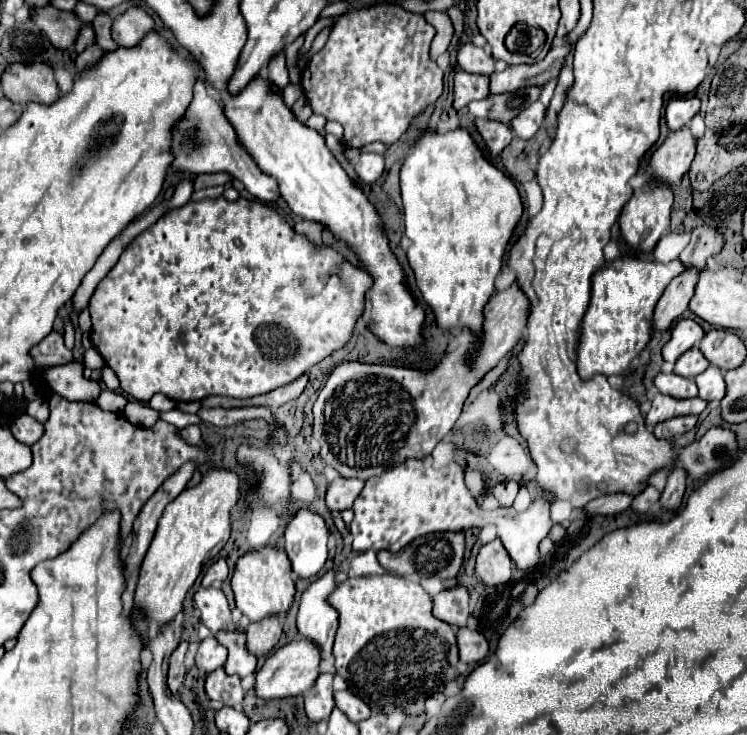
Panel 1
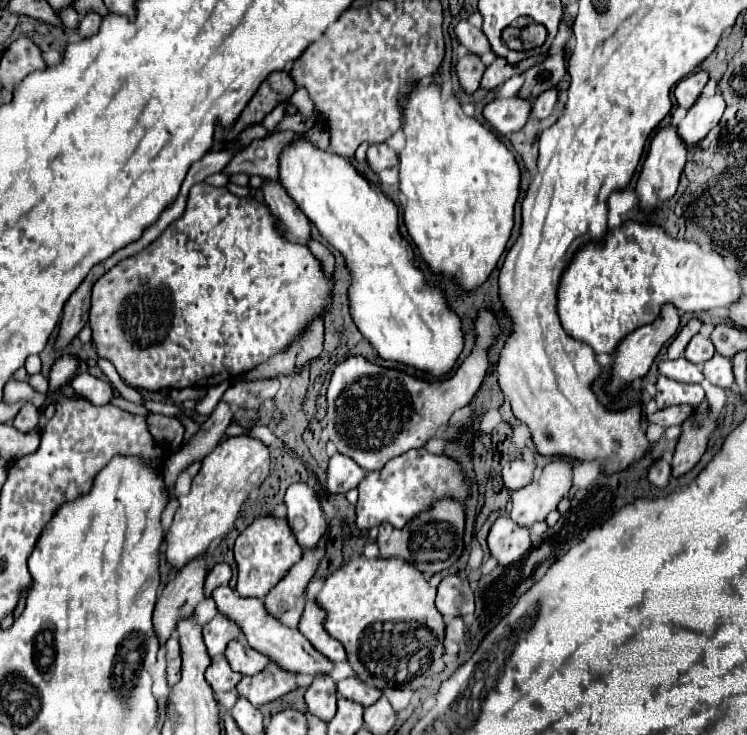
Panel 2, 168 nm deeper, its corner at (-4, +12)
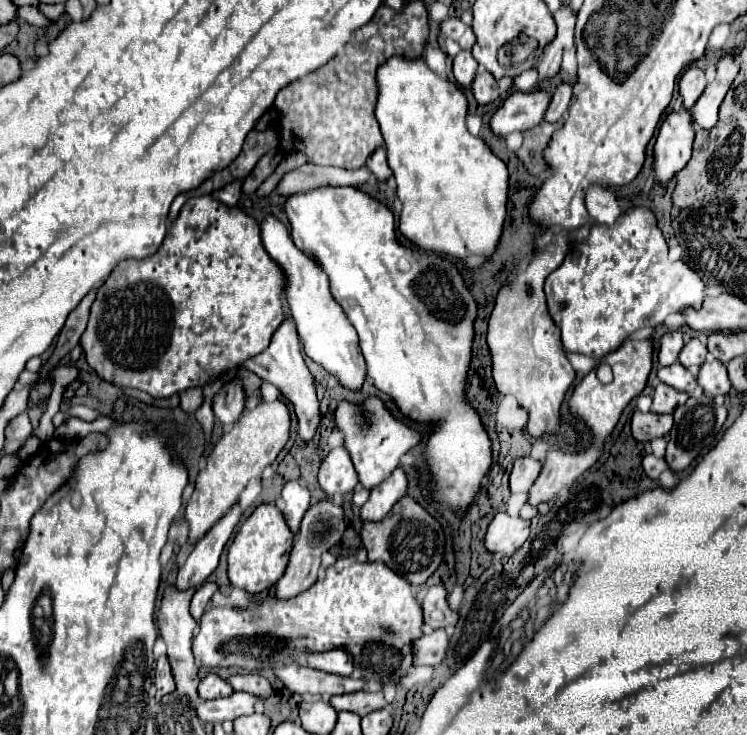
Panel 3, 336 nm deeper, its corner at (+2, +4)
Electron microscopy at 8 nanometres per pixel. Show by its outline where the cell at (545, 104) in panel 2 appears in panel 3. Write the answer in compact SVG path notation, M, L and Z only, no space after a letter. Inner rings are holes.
M561 84L553 98L551 98L551 104L545 112L545 120L547 122L559 122L563 118L563 114L569 110L569 104L571 104L571 96L573 96L573 86L571 84Z

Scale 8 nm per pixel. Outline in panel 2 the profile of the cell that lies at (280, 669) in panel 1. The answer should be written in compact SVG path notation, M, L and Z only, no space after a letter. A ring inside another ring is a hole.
M271 662L263 672L255 676L243 676L243 680L237 684L239 696L249 698L253 706L277 700L295 688L297 688L297 676L291 676L291 672L275 668L275 664Z

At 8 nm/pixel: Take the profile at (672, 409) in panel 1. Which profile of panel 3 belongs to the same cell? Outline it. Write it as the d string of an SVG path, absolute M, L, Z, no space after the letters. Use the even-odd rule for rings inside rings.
M659 384L655 388L655 396L653 396L653 406L651 410L657 414L673 414L677 406L685 404L689 398L687 392L679 392L667 384Z

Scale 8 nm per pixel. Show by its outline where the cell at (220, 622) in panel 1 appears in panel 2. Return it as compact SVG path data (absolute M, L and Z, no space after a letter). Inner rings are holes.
M219 586L215 588L213 592L213 600L217 604L217 610L219 614L227 616L231 622L235 622L245 640L259 652L267 654L273 662L277 662L281 668L285 670L291 670L291 672L299 672L299 674L329 674L331 672L331 662L321 654L317 652L309 640L299 632L299 630L293 630L293 628L287 628L283 626L277 618L273 616L267 616L265 608L263 608L263 602L259 598L249 598L249 602L245 602L245 606L239 602L243 600L241 596L237 596L229 586Z

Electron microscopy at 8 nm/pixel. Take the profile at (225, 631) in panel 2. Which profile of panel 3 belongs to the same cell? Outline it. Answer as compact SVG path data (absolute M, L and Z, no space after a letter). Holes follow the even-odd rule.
M339 556L333 566L325 570L325 578L317 580L303 594L279 600L267 598L265 602L253 602L247 608L235 606L209 606L199 622L199 630L193 638L195 660L207 668L239 668L245 672L261 672L263 668L275 668L291 662L293 652L321 652L333 648L345 648L353 654L355 668L363 680L399 680L411 666L411 644L421 636L423 612L415 600L411 586L405 578L397 576L383 562L357 562L351 556Z

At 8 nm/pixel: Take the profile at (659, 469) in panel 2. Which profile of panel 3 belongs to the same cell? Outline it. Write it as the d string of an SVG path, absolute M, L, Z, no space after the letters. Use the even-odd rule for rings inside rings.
M647 454L647 456L643 458L643 470L645 470L645 474L647 474L649 478L653 478L653 480L657 480L659 474L665 472L667 468L669 468L669 466L667 466L667 462L665 462L663 458L657 458L657 456L653 456L653 454Z

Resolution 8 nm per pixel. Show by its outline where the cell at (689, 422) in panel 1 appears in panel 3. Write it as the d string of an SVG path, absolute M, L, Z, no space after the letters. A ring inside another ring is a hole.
M635 410L633 418L631 418L633 438L643 444L647 442L647 438L653 440L653 438L669 434L671 428L673 428L673 416L669 416L669 414L655 414L655 412L643 414L643 412Z

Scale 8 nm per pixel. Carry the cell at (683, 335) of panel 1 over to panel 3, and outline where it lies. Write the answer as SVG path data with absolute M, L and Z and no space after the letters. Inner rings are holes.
M679 330L665 332L659 340L659 352L657 352L659 364L661 366L671 366L673 362L677 362L681 348L683 348L683 334Z

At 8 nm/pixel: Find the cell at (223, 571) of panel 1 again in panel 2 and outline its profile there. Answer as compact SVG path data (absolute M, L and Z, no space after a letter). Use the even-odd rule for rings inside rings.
M219 562L209 570L209 574L205 578L205 592L211 594L213 588L227 584L229 580L231 580L231 566L227 562Z

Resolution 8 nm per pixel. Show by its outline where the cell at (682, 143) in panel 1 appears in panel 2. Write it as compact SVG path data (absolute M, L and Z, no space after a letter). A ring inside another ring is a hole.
M715 92L713 96L701 94L699 100L693 104L693 108L687 112L687 116L677 124L679 138L687 146L697 144L721 120L723 110L725 110L725 102L719 92Z

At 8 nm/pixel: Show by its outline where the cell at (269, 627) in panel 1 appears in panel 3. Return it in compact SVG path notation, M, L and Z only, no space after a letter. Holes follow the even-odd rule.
M321 500L315 506L311 506L301 520L301 528L295 536L295 544L289 554L287 570L281 576L281 580L275 584L275 596L293 598L293 596L301 594L303 590L311 588L311 584L317 580L317 572L321 566L321 554L327 552L331 546L335 546L341 540L343 532L345 532L345 514L343 514L341 504L337 504L333 500Z

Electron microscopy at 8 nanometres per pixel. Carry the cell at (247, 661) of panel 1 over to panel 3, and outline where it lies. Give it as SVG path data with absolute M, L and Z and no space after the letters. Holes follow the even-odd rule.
M239 672L239 674L233 674L229 678L229 684L235 688L235 690L243 690L243 692L249 692L253 696L257 696L259 700L265 700L273 688L269 684L269 680L257 672Z

